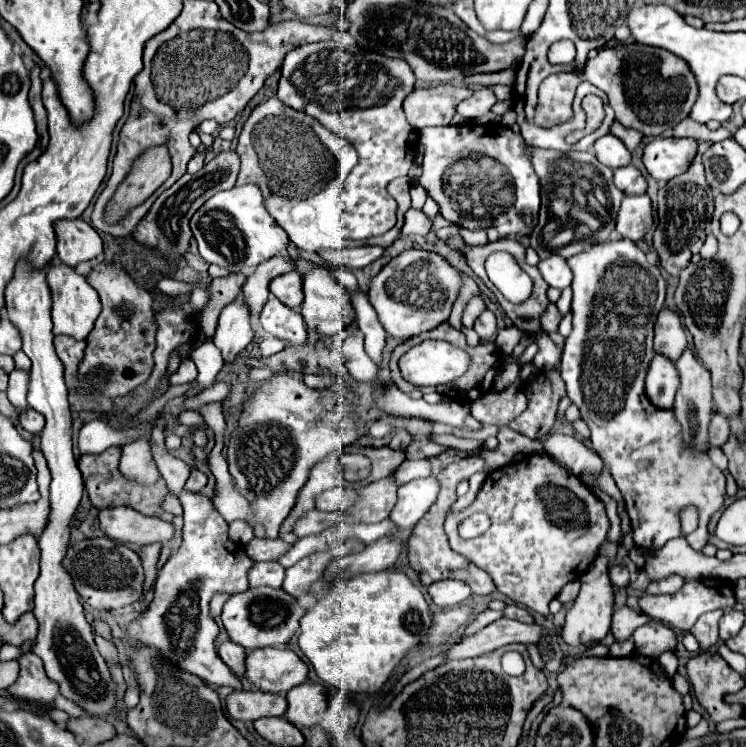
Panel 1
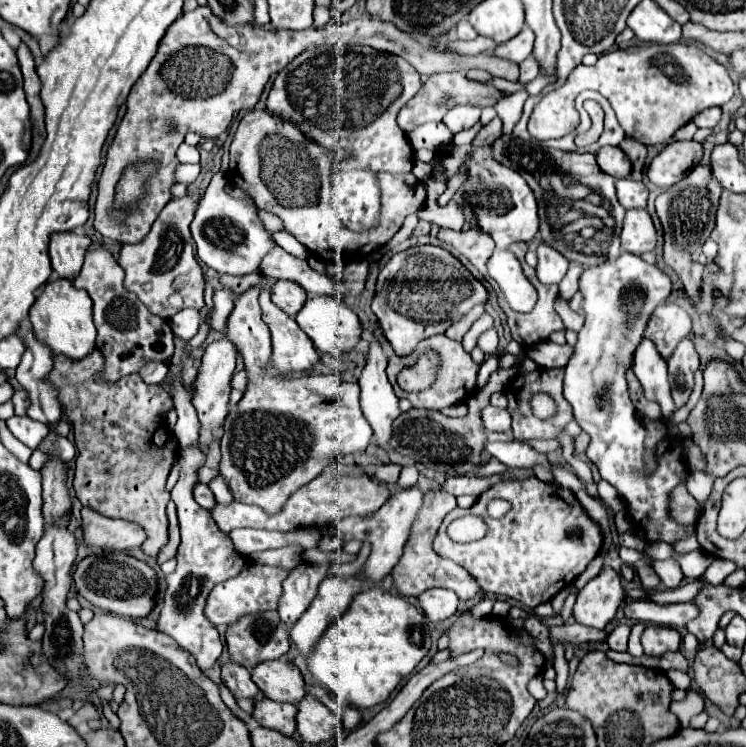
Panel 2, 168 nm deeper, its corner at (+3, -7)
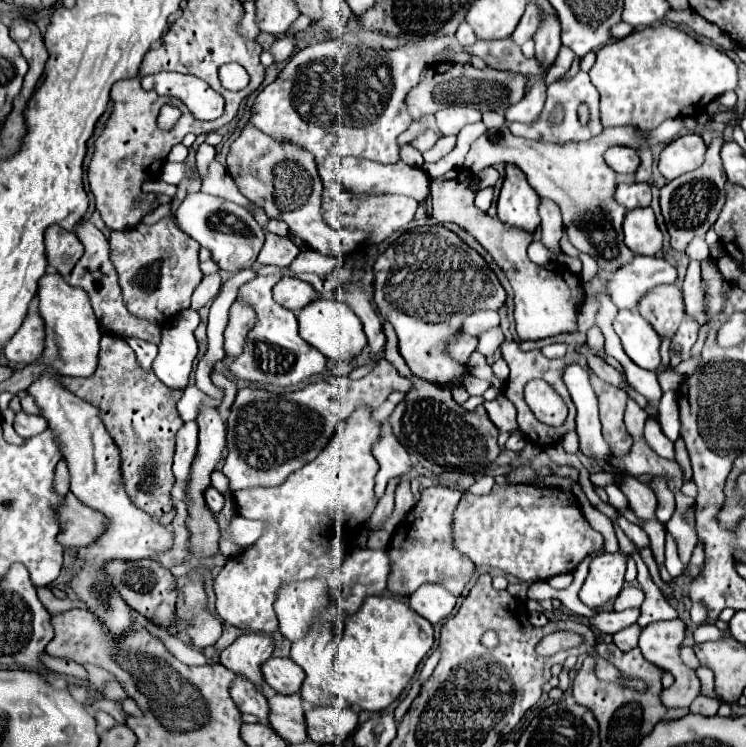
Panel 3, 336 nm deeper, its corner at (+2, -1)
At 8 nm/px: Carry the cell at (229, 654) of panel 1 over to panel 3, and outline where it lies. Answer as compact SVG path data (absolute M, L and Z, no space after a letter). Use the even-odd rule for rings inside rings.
M236 677L230 695L242 713L252 713L260 719L260 723L268 723L268 701L250 681L246 681L244 677Z

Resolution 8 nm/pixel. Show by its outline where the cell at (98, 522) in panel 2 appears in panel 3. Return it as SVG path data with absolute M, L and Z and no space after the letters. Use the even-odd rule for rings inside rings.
M68 493L66 503L58 509L58 543L64 547L88 547L102 535L106 527L104 515L80 503L72 493Z

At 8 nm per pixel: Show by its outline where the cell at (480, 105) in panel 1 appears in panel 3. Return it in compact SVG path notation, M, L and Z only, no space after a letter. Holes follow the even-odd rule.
M448 107L448 109L442 109L438 111L436 115L436 125L440 129L440 133L446 137L446 135L458 135L460 129L468 123L478 123L482 119L480 111L478 109L472 109L472 107Z

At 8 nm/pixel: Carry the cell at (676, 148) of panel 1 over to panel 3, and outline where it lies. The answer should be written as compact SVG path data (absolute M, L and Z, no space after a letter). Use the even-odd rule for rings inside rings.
M696 133L682 135L662 149L658 169L668 181L672 181L682 173L698 169L704 161L704 151L706 145L700 135Z

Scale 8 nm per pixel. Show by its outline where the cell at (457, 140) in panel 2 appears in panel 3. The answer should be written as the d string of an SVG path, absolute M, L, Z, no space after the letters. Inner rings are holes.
M447 136L440 138L437 143L430 149L423 153L423 158L425 162L436 162L449 152L453 150L457 142L457 136Z

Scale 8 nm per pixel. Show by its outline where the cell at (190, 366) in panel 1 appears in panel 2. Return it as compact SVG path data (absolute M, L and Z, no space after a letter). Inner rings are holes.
M149 363L139 371L139 377L147 385L161 385L169 373L169 367L165 363Z

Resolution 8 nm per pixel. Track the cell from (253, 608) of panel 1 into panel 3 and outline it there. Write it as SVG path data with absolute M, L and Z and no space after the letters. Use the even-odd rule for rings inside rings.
M244 633L220 653L220 663L232 673L260 687L264 681L260 667L264 661L270 659L272 651L274 651L274 641L270 635Z

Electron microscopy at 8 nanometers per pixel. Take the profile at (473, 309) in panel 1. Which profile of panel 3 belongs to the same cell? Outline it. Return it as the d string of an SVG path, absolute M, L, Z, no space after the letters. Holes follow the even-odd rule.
M496 327L496 329L490 329L490 331L486 331L486 333L480 335L476 349L478 349L484 357L490 357L490 355L494 355L494 353L498 351L498 347L502 345L502 341L504 341L504 335L502 335L500 327Z

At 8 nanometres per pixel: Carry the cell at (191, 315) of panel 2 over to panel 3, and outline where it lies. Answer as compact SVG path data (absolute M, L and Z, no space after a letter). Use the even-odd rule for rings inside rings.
M186 309L162 329L158 355L154 359L154 373L172 389L184 389L188 385L192 361L198 353L194 337L194 329L198 327L198 323L200 315L194 309Z

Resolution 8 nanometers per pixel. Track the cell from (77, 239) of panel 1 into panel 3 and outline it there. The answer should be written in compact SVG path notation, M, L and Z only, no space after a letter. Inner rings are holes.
M52 225L46 229L44 243L46 243L48 265L56 269L62 277L68 277L72 267L80 261L84 253L84 247L78 241L78 237L70 231L64 231L58 225Z

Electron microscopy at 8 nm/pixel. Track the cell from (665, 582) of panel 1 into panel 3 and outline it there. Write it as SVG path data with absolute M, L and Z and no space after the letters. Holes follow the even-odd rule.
M666 533L666 569L670 571L672 577L678 577L682 573L682 561L678 557L678 549L676 549L676 541L670 533Z

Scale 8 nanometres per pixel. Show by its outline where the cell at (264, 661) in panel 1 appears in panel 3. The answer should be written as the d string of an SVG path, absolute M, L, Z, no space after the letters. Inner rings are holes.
M270 657L262 665L262 675L264 681L282 695L292 695L298 693L304 681L304 671L300 665L296 665L292 659L278 659Z

